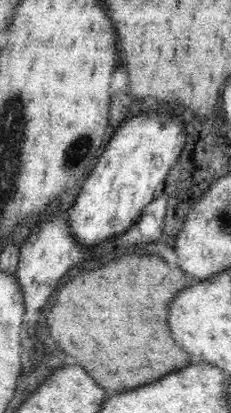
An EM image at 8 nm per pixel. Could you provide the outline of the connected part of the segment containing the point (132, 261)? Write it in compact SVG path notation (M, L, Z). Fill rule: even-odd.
M125 254L103 268L65 278L61 294L53 296L47 314L49 336L69 356L77 358L105 392L125 392L153 382L171 370L189 366L192 356L175 344L167 326L169 300L194 280L181 268L172 268L157 254ZM83 288L93 288L93 292ZM65 290L73 292L75 298L71 302L65 298Z

